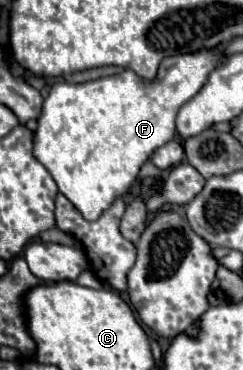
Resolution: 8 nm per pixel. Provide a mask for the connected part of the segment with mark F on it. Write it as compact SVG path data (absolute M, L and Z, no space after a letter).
M198 51L190 55L174 55L160 63L158 77L144 81L134 71L102 77L88 83L54 83L44 99L38 127L34 131L34 157L46 167L58 185L58 191L82 213L86 221L96 221L118 197L132 191L140 177L140 167L150 161L152 153L176 135L176 115L180 107L192 99L206 83L210 71L218 67L222 59L214 51Z

